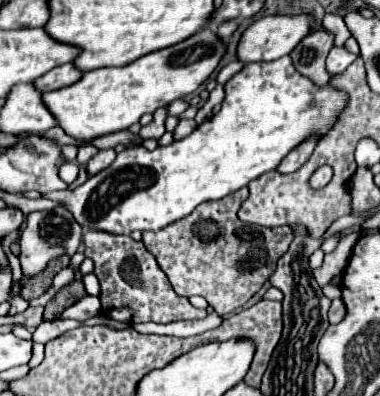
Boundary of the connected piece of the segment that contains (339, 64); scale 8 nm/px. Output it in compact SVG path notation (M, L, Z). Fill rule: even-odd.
M334 46L326 58L326 70L330 74L340 74L344 72L358 56L356 54L350 54L344 46Z

